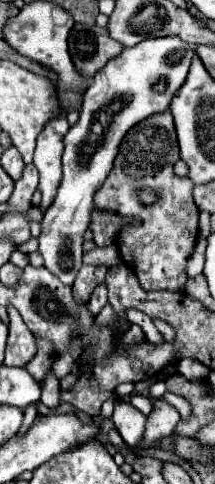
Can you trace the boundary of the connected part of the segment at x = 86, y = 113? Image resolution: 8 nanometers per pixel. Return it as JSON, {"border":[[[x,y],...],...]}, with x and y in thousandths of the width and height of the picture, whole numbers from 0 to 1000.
{"border":[[[833,76],[684,81],[628,97],[572,101],[442,151],[423,180],[386,196],[367,250],[302,279],[293,370],[256,415],[219,428],[191,457],[181,519],[209,535],[209,552],[293,585],[340,585],[358,560],[377,556],[377,506],[386,481],[423,465],[423,440],[442,432],[433,407],[516,353],[553,295],[572,295],[609,262],[786,225],[805,196],[823,196],[833,180],[870,163],[898,114],[898,97],[851,89]]]}

